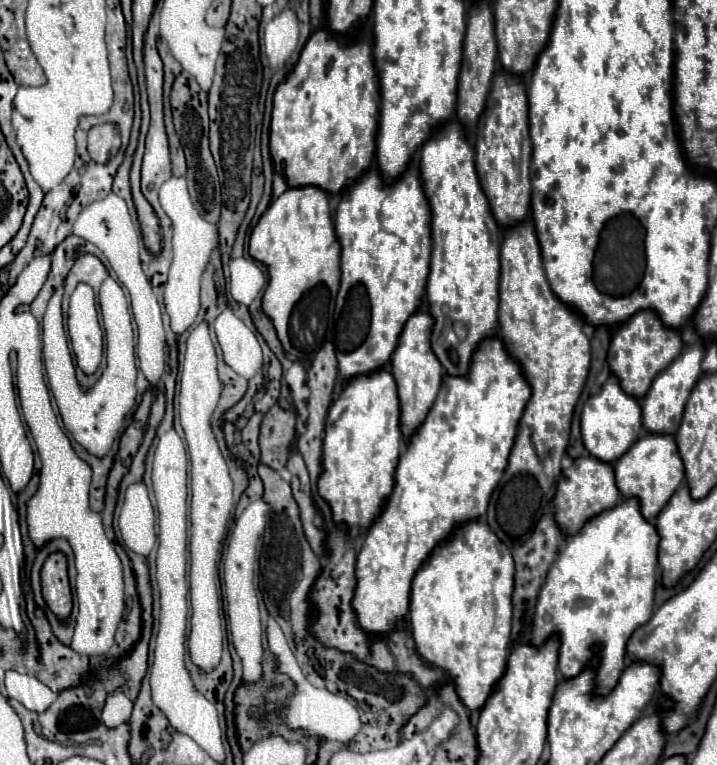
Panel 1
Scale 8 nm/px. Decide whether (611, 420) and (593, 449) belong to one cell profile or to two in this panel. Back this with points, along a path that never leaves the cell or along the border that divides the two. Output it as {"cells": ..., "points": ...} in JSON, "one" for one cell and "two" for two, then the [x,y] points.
{"cells":"one","points":[[602,435],[599,449]]}

